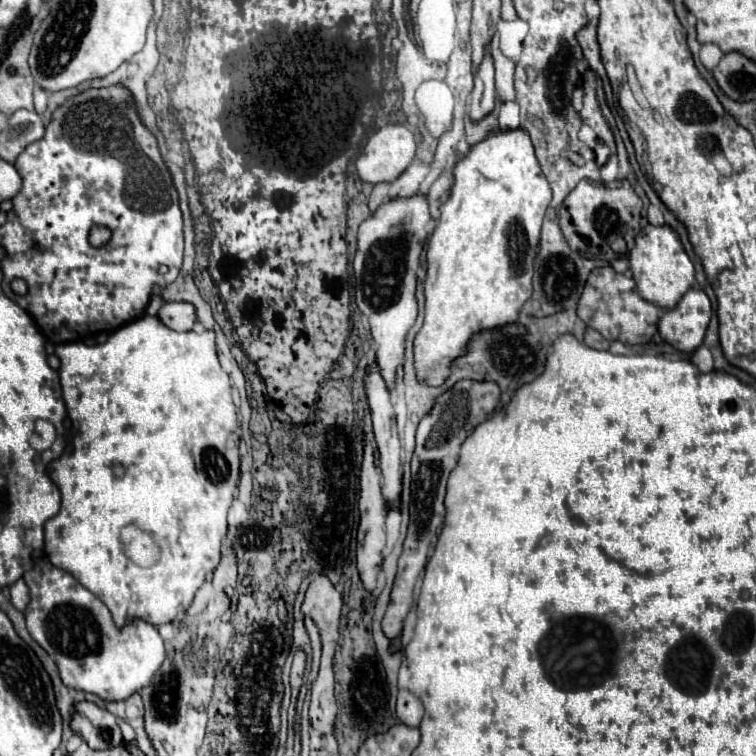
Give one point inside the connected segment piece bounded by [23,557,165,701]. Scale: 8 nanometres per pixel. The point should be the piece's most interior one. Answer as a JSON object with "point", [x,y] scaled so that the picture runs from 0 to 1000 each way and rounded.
{"point":[97,828]}

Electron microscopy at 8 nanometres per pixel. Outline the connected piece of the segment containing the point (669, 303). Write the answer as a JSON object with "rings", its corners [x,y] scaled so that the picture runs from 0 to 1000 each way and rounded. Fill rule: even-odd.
{"rings":[[[853,298],[840,313],[840,327],[832,335],[832,351],[848,393],[874,403],[877,409],[888,409],[890,403],[896,403],[896,398],[919,372],[917,348],[901,324],[898,308],[890,306],[885,298]]]}

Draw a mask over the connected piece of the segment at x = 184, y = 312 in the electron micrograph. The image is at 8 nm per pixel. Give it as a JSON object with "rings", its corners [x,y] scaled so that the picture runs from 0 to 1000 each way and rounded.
{"rings":[[[218,398],[208,414],[208,419],[229,438],[250,438],[255,435],[261,425],[258,403],[253,401],[234,401],[234,398]]]}

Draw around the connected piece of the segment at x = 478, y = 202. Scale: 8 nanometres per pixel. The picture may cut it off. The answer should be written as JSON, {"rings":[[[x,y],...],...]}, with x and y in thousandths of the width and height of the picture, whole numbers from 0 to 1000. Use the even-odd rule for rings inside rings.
{"rings":[[[649,171],[639,187],[634,187],[626,194],[620,194],[620,200],[610,205],[610,210],[599,221],[599,237],[602,239],[597,245],[594,263],[581,274],[583,290],[581,290],[581,295],[578,295],[578,300],[575,300],[575,306],[567,313],[567,321],[565,321],[565,369],[562,369],[562,396],[565,396],[565,401],[562,401],[562,425],[560,425],[557,438],[549,446],[549,488],[552,488],[552,499],[557,504],[562,504],[565,509],[583,509],[591,501],[597,478],[602,472],[607,472],[607,470],[615,467],[615,456],[618,456],[618,451],[620,451],[620,446],[626,440],[631,440],[634,435],[647,435],[647,433],[657,433],[657,430],[668,430],[668,427],[684,425],[684,414],[687,414],[689,403],[702,393],[708,327],[713,321],[713,306],[716,306],[718,284],[721,284],[724,271],[729,266],[726,242],[724,242],[721,231],[716,231],[716,221],[713,221],[713,213],[708,208],[708,200],[705,200],[702,181],[700,181],[700,176],[694,171],[676,171],[676,173]]]}

